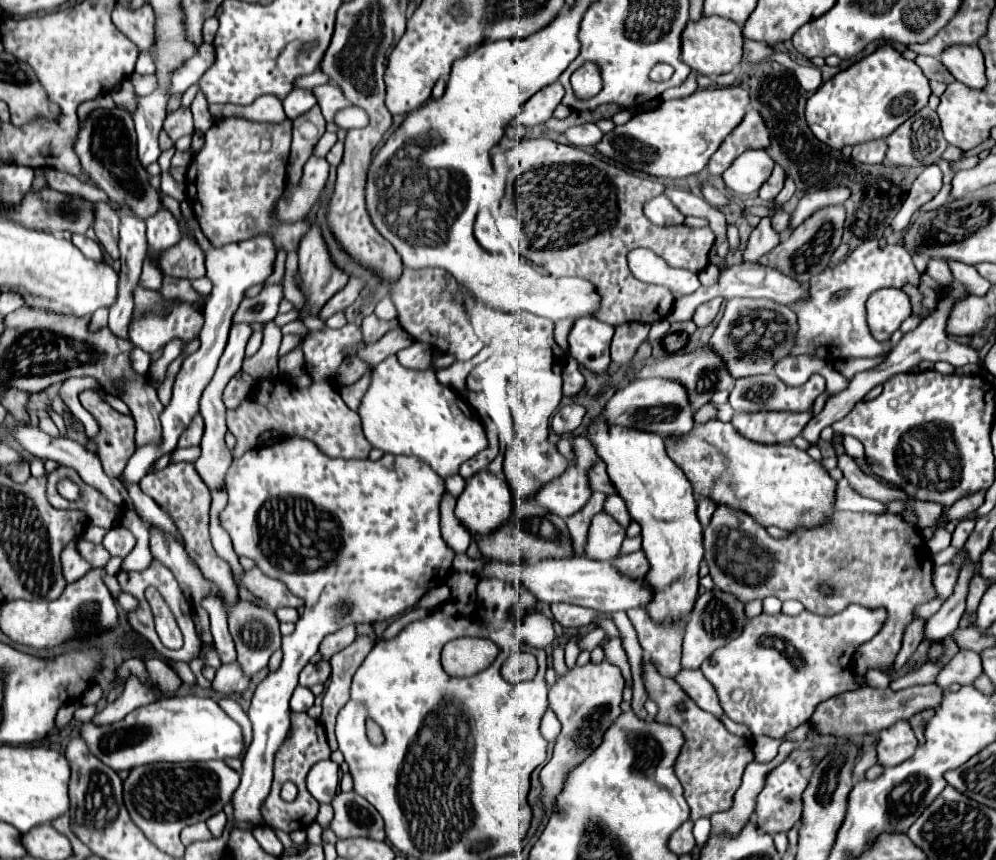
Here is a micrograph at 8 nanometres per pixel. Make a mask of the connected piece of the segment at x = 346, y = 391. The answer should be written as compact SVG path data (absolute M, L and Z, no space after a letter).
M368 370L368 372L366 372L358 382L354 382L352 386L344 386L344 388L340 390L342 400L344 400L352 410L356 410L356 408L360 406L360 400L362 400L362 396L366 394L368 384L370 384L370 374L372 374L372 370Z

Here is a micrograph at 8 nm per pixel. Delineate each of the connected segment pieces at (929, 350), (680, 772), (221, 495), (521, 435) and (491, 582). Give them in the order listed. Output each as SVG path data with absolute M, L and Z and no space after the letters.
M954 280L950 286L942 288L942 296L940 296L940 300L938 300L936 310L934 310L930 316L926 316L926 318L920 322L918 328L914 328L912 332L904 334L904 338L890 350L890 354L886 356L886 360L884 360L882 364L878 364L878 366L872 368L872 370L866 370L866 372L856 374L856 376L852 378L852 382L848 384L846 390L842 390L842 392L834 394L832 398L828 398L824 410L822 410L820 414L816 414L816 416L806 424L806 428L802 430L802 436L804 436L810 444L816 444L818 438L820 438L820 430L822 430L824 426L832 426L834 422L842 420L842 418L850 412L850 408L854 408L854 404L860 402L872 388L884 384L886 380L890 380L892 376L896 376L896 374L900 374L900 372L908 372L912 366L918 366L920 360L930 360L930 362L944 360L944 362L950 362L954 368L960 368L960 366L966 366L966 364L980 364L978 352L976 352L974 348L964 346L964 344L958 344L956 340L950 340L948 334L946 334L946 320L948 320L948 316L950 316L950 308L954 308L954 304L956 304L962 296L968 296L968 294L970 294L968 288L966 288L964 284L960 284L960 282L956 282L956 280Z
M644 656L642 680L644 680L648 698L654 700L658 706L654 720L660 724L676 726L684 734L684 748L680 750L674 770L678 780L682 782L684 798L690 806L690 820L696 822L702 816L712 816L716 812L728 810L732 806L734 792L738 790L738 784L742 782L742 772L746 764L754 760L750 740L730 734L720 720L700 710L672 678L658 674L658 670L650 662L650 656Z
M220 488L218 492L214 492L214 494L212 494L212 504L210 504L210 520L212 520L212 518L218 518L220 510L224 508L224 504L226 504L226 490L224 490L224 488Z
M460 286L460 300L468 306L478 336L486 344L494 344L506 354L514 354L518 362L518 372L510 378L508 384L508 400L514 416L516 440L506 450L504 474L518 502L528 502L534 498L534 492L542 488L542 484L548 484L554 480L554 476L560 476L568 464L568 460L558 454L556 446L548 442L550 416L562 400L562 368L566 364L566 356L552 338L552 320L528 312L492 312L488 306L476 302L464 286Z
M482 578L478 582L476 594L482 604L500 608L500 610L510 610L518 602L516 588L512 584L506 584L506 582L494 580L494 578Z

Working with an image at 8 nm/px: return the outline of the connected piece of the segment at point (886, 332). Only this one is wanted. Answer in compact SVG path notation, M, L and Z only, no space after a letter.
M882 288L866 302L866 322L876 340L888 340L910 314L912 304L904 290Z

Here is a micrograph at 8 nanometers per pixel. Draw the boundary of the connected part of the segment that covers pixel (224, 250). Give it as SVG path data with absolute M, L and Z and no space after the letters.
M194 220L192 222L194 226L194 232L196 232L196 238L200 242L200 248L204 250L206 254L206 270L208 270L208 278L212 282L212 294L210 294L210 300L204 308L204 326L202 326L202 332L200 332L200 350L190 354L178 376L176 376L176 382L174 382L174 390L172 390L172 400L170 404L164 408L164 412L160 414L160 422L162 422L162 444L160 446L154 446L154 444L148 444L148 446L142 446L134 452L134 456L128 460L128 466L124 468L124 478L128 482L140 482L142 476L146 476L150 464L154 460L158 460L162 454L166 452L172 452L176 446L178 446L178 438L180 434L184 432L184 428L192 422L192 418L198 414L198 402L200 402L200 394L202 390L206 388L206 384L210 382L210 378L214 376L214 370L218 366L218 360L224 352L224 346L226 346L226 340L228 340L228 332L230 332L230 322L232 322L232 314L236 312L238 304L244 300L244 290L254 286L254 284L262 284L270 274L272 274L272 268L274 268L274 242L270 240L270 236L262 234L262 236L256 236L252 240L246 240L246 242L236 242L236 244L228 244L228 246L222 246L222 248L212 248L212 244L206 240L206 236L202 234L198 222Z

